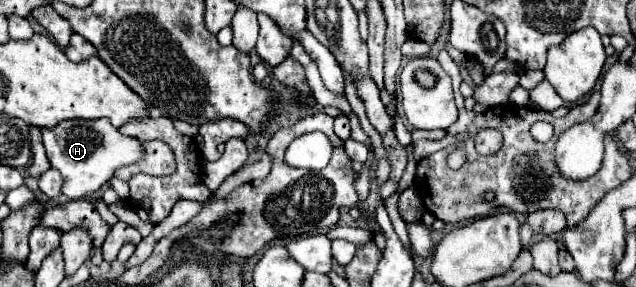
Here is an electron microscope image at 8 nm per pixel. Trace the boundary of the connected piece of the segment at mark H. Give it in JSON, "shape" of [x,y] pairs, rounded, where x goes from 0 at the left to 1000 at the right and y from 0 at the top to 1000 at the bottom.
{"shape":[[[105,415],[83,449],[68,456],[68,505],[80,582],[99,610],[99,679],[108,700],[140,686],[165,645],[187,582],[215,568],[228,547],[225,498],[215,477],[200,477],[168,415]]]}

